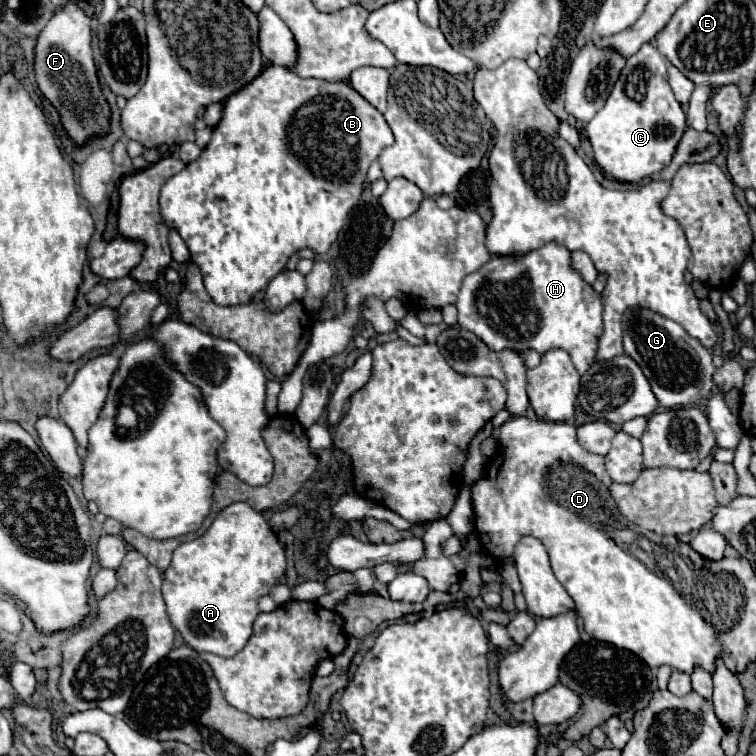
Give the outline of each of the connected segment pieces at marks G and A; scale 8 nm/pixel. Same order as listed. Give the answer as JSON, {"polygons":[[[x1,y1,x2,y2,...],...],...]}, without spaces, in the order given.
{"polygons":[[[627,308,621,318,623,324,623,350,631,356,643,374,647,376,653,394,663,408,687,406,705,402,713,390,715,366,711,360,711,350,703,348,699,340,689,336,677,322,651,312,649,308]],[[247,502,229,504,201,538,175,548,173,560,163,572,167,614,193,650,235,656,251,636,253,620,259,614,257,600,269,594,283,574,285,550,267,520]]]}

